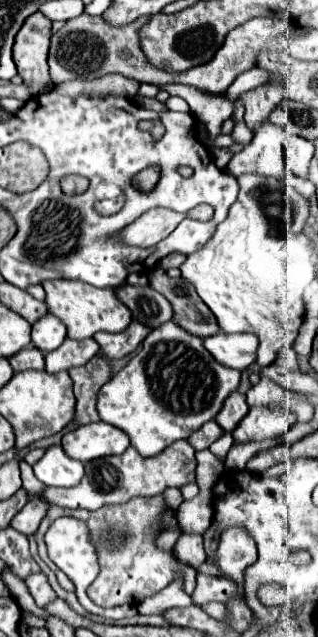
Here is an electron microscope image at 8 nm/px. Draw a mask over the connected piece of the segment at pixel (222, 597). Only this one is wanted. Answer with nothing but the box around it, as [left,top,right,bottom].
[192,573,238,606]

